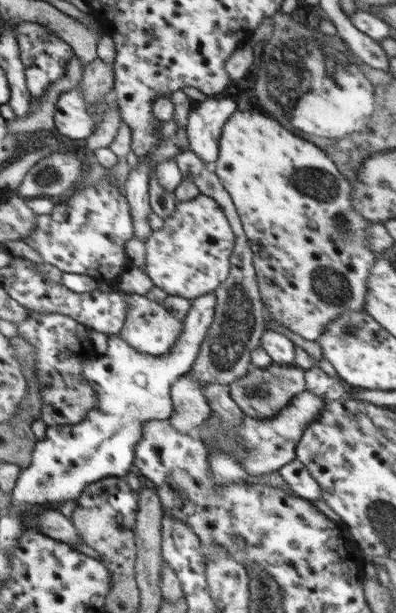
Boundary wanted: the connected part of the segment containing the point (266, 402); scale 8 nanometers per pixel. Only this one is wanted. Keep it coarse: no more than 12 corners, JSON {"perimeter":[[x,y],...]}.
{"perimeter":[[296,363],[250,367],[228,385],[245,415],[271,418],[306,390]]}

